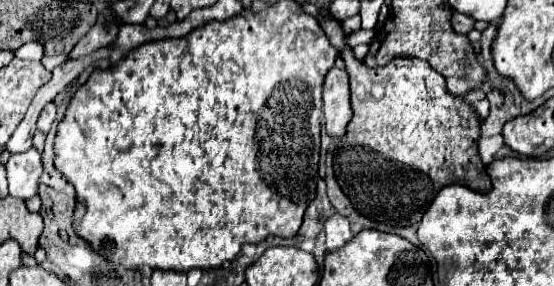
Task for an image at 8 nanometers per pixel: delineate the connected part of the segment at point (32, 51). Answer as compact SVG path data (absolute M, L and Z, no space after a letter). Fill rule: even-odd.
M31 41L27 45L23 45L19 49L19 57L23 59L33 59L33 61L39 61L43 57L43 45L39 41Z

